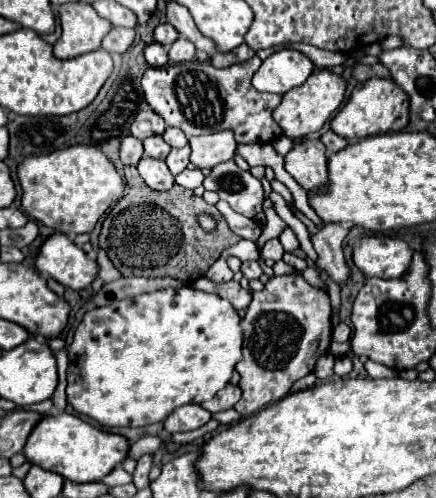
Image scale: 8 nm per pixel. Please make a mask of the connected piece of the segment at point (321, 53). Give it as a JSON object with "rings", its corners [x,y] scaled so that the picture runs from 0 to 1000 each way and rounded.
{"rings":[[[677,86],[663,92],[677,96],[677,100],[686,100],[686,104],[695,104],[704,116],[713,116],[727,137],[768,137],[768,133],[787,129],[798,116],[798,112],[782,108],[782,104],[736,100],[736,96],[704,92],[704,88],[697,86]]]}

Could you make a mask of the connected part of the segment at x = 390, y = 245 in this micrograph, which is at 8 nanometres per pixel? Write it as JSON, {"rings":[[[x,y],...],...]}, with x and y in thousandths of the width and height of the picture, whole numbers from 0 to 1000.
{"rings":[[[833,474],[810,502],[810,526],[837,554],[911,558],[943,530],[947,502],[933,486],[892,474]]]}

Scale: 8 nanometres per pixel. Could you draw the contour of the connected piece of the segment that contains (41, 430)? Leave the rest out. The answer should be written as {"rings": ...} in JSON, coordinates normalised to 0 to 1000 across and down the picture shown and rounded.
{"rings":[[[154,827],[108,831],[99,851],[76,863],[80,867],[71,867],[53,900],[62,924],[103,944],[122,944],[163,968],[227,968],[291,920],[300,896],[287,876],[227,863],[181,835]]]}

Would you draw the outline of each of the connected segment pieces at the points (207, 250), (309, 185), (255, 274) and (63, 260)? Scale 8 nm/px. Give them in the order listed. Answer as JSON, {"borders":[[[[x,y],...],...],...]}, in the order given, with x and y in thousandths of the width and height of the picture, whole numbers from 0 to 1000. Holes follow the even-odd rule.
{"borders":[[[[287,333],[282,349],[296,382],[236,442],[227,474],[227,494],[245,502],[255,526],[282,554],[397,554],[438,566],[470,554],[507,506],[553,482],[525,462],[502,422],[438,382],[411,369],[378,386],[346,382],[310,333]],[[456,430],[489,434],[498,446],[493,462],[466,462],[452,442]]],[[[686,281],[654,313],[654,341],[709,386],[755,365],[745,293],[732,281]]],[[[571,522],[571,526],[557,526],[557,530],[553,530],[553,550],[557,550],[567,562],[576,562],[576,558],[594,558],[594,554],[603,550],[603,542],[599,542],[594,526]]],[[[154,470],[112,474],[80,518],[80,534],[89,546],[108,546],[117,558],[163,582],[209,574],[227,550],[227,530],[209,522]]]]}

